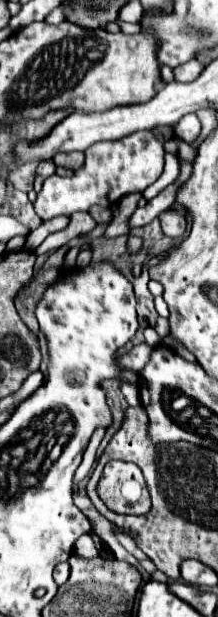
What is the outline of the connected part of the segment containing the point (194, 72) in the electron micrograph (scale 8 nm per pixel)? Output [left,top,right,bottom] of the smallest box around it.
[174,59,202,83]

